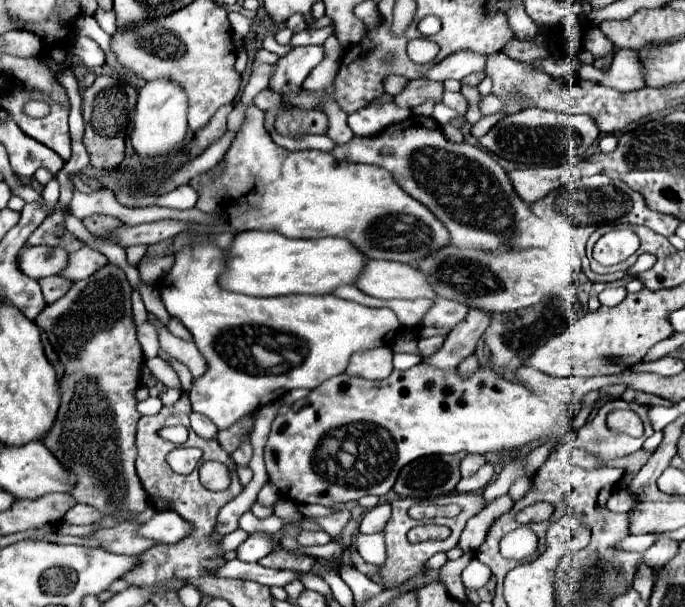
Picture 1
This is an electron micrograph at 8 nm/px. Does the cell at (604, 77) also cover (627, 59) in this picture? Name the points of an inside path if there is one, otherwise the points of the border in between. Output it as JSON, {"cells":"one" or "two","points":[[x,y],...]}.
{"cells":"one","points":[[617,72]]}

